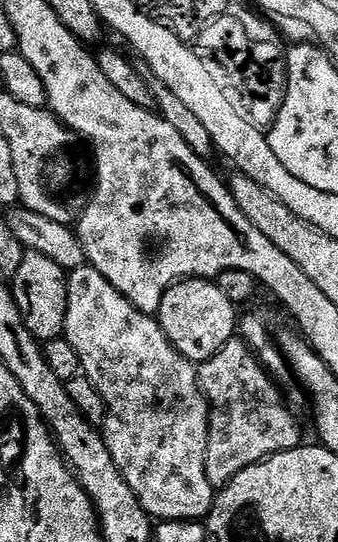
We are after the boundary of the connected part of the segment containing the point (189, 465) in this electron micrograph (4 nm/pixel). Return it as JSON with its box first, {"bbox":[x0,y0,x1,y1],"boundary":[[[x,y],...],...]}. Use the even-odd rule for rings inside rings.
{"bbox":[63,265,217,521],"boundary":[[[90,265],[81,266],[76,271],[68,274],[67,316],[65,317],[65,325],[63,326],[63,335],[69,341],[69,345],[73,345],[73,349],[77,349],[77,357],[83,366],[82,374],[86,375],[89,381],[93,381],[97,393],[101,393],[101,397],[105,401],[105,405],[107,406],[107,419],[103,422],[101,428],[103,440],[109,449],[109,453],[113,457],[113,461],[117,465],[117,469],[121,469],[121,473],[125,477],[129,489],[133,489],[137,501],[141,501],[143,508],[147,510],[148,515],[155,521],[206,520],[212,505],[215,504],[217,488],[213,486],[205,473],[205,449],[209,445],[209,417],[211,416],[211,406],[207,404],[203,390],[199,388],[199,373],[196,364],[188,361],[181,353],[177,353],[175,346],[165,337],[165,333],[161,329],[159,320],[155,315],[147,315],[141,309],[134,307],[124,295],[117,293],[117,289],[113,289],[113,285],[109,285],[109,281],[105,281],[105,277],[101,277],[101,273],[97,273],[95,267]]]}

